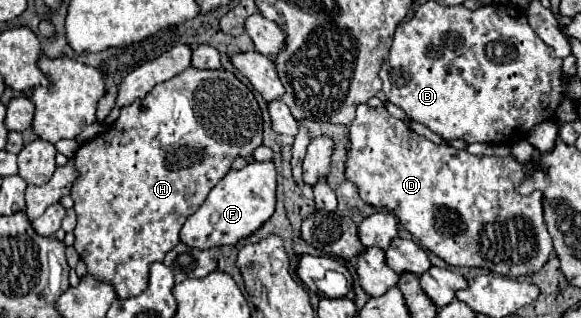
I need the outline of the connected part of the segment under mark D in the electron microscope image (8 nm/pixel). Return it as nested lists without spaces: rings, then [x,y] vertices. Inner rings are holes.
[[[360,104],[350,124],[350,150],[346,158],[346,178],[354,182],[360,196],[370,206],[380,206],[398,216],[400,224],[430,252],[448,266],[478,266],[500,276],[526,276],[538,272],[552,252],[552,238],[546,230],[542,194],[522,196],[516,188],[536,170],[546,170],[542,156],[548,152],[534,150],[530,162],[520,164],[514,156],[474,156],[452,146],[438,146],[418,136],[402,120],[390,116],[384,106],[370,108]]]

